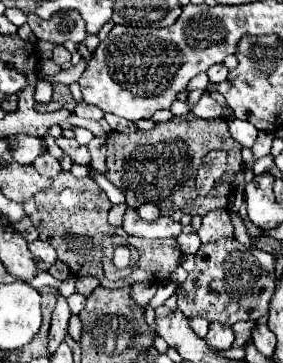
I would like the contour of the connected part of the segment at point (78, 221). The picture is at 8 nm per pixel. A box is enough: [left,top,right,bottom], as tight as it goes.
[23,171,119,277]

